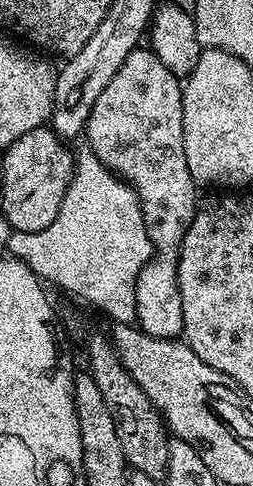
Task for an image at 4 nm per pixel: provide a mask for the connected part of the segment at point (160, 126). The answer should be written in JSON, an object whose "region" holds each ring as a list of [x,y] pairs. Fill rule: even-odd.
{"region":[[[149,48],[134,50],[120,64],[120,72],[108,80],[108,88],[100,92],[96,104],[92,104],[92,112],[86,121],[85,141],[89,150],[101,160],[113,174],[123,178],[138,194],[142,205],[144,224],[154,244],[154,257],[143,268],[136,280],[136,322],[141,330],[148,332],[153,338],[178,338],[182,334],[184,324],[184,304],[180,300],[178,287],[178,250],[184,240],[184,232],[194,219],[194,211],[199,205],[199,191],[192,180],[192,172],[188,172],[188,160],[184,156],[184,112],[182,111],[183,83]]]}

